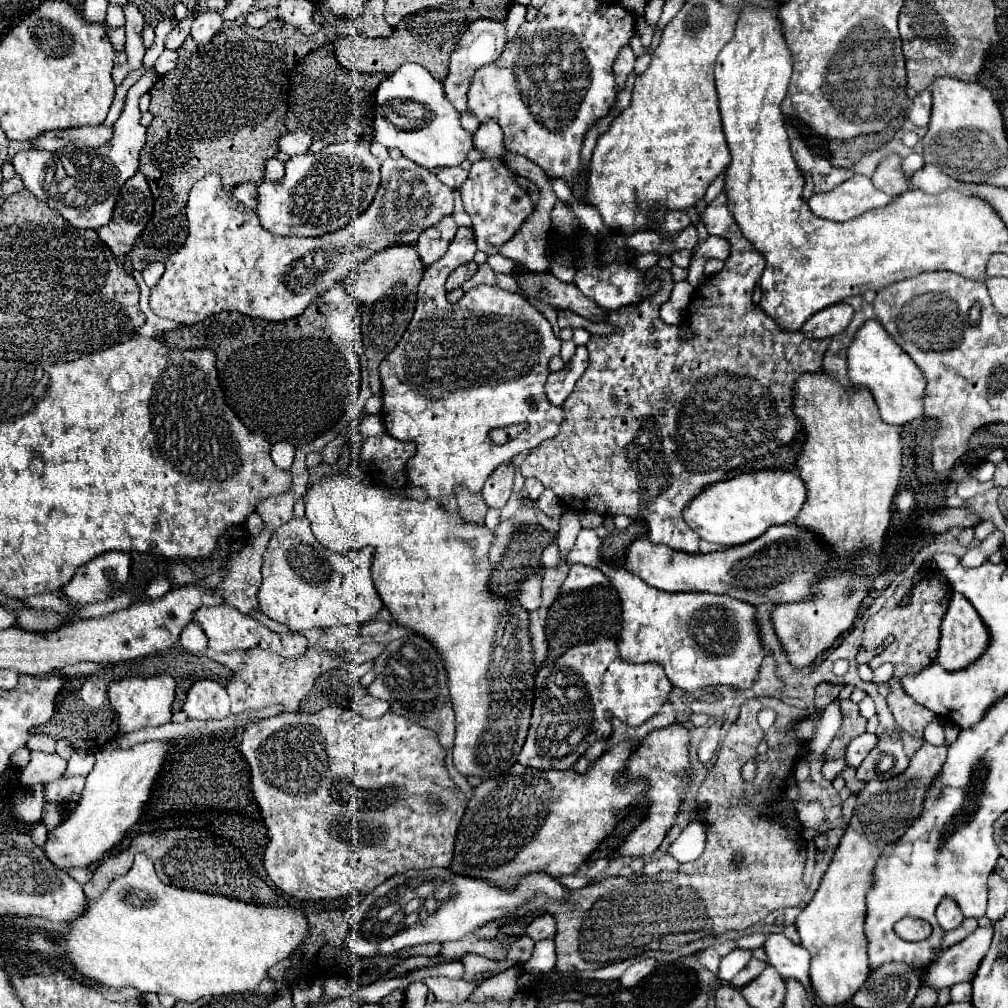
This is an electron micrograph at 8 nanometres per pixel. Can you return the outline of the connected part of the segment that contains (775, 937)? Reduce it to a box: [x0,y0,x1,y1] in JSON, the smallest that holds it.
[762,933,810,991]

